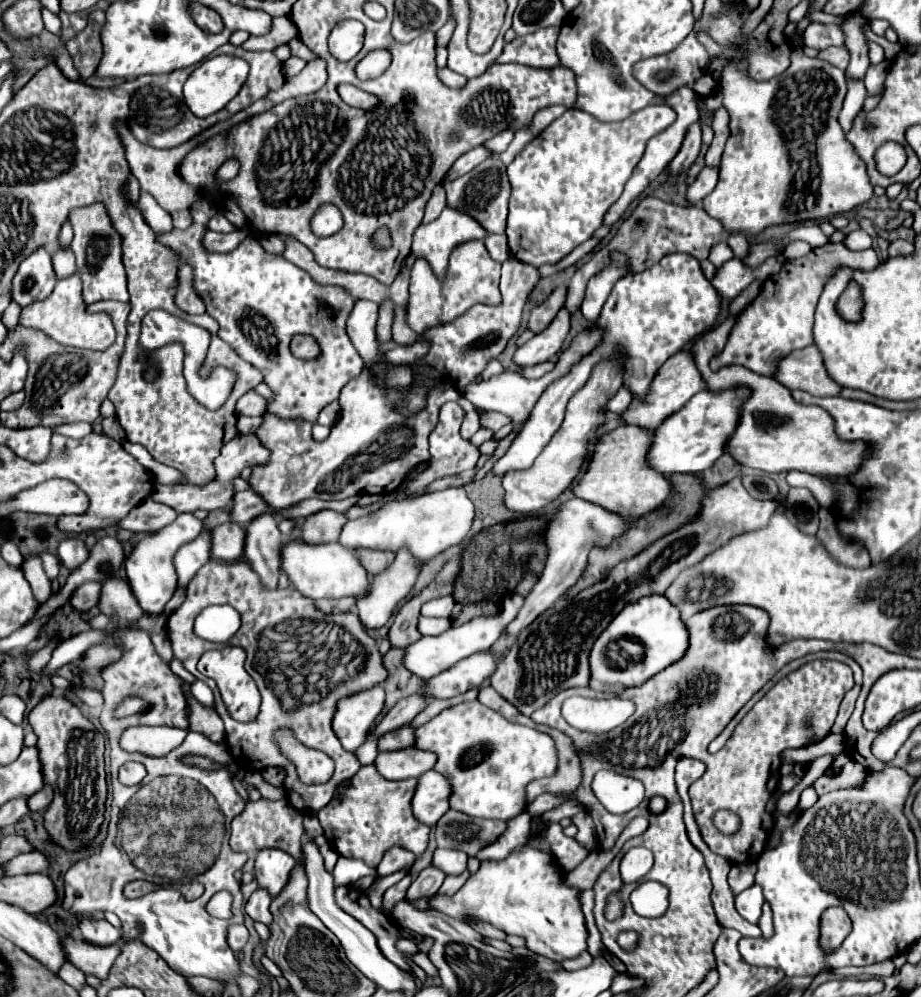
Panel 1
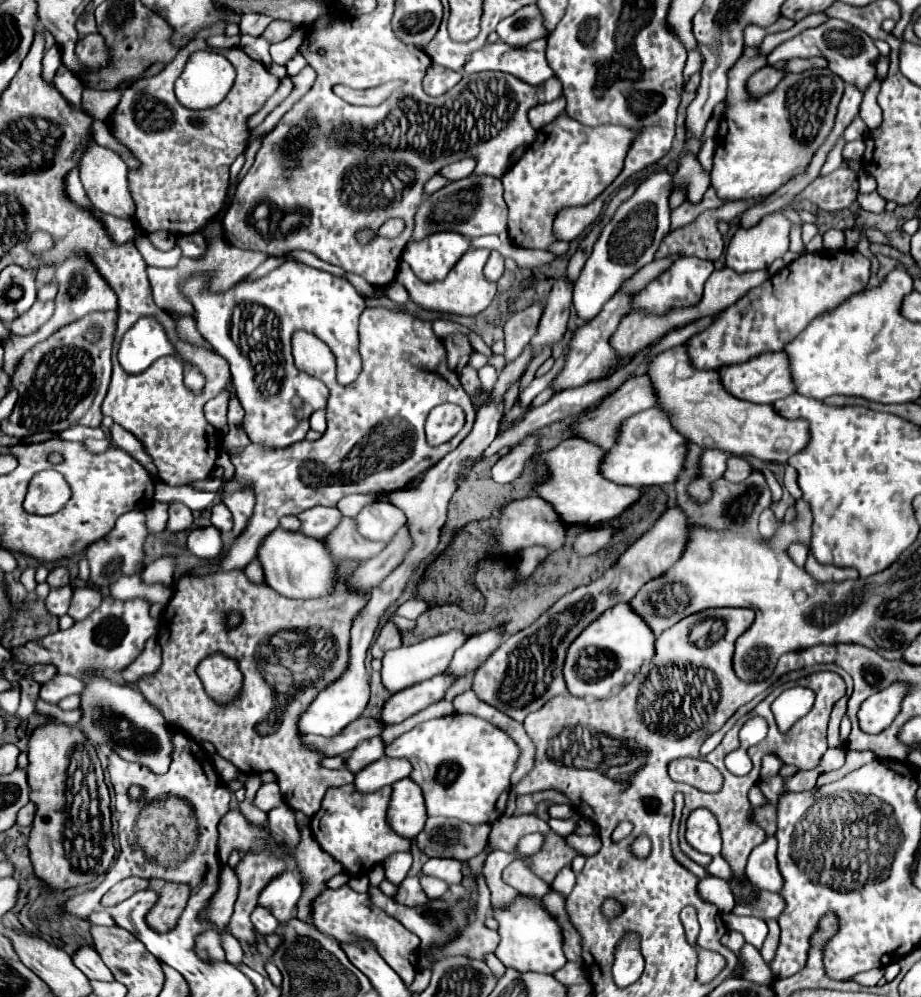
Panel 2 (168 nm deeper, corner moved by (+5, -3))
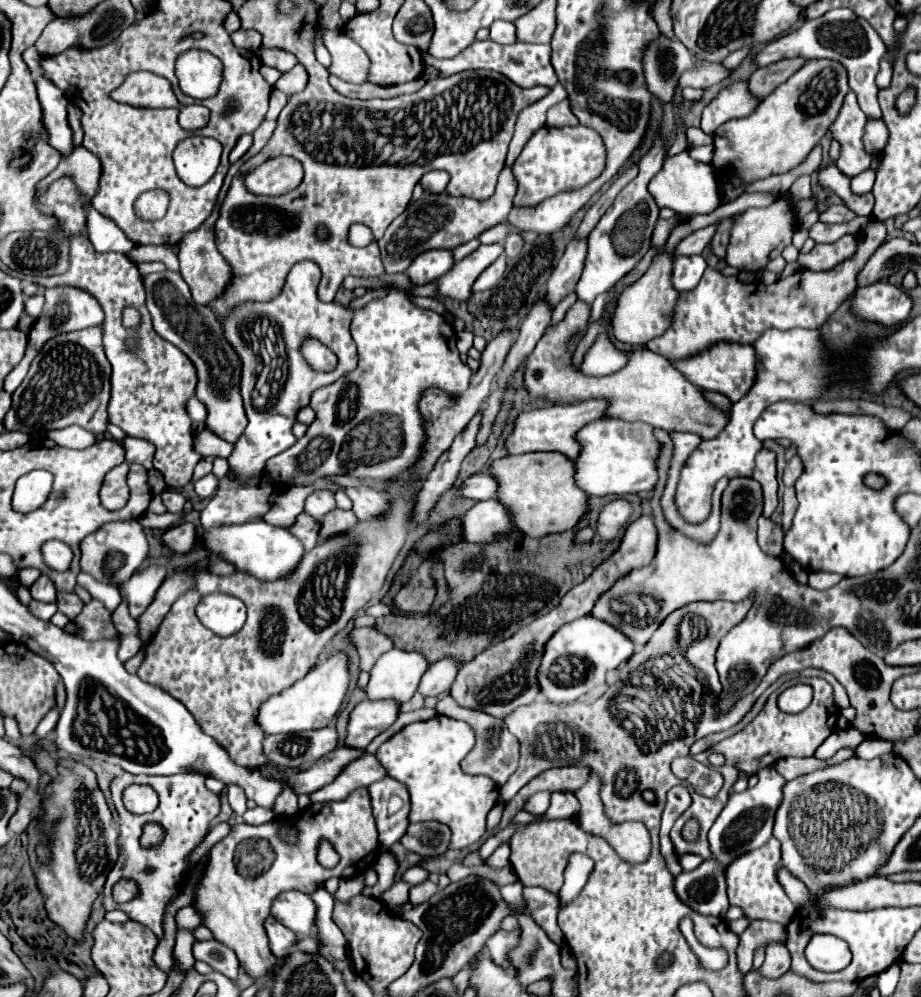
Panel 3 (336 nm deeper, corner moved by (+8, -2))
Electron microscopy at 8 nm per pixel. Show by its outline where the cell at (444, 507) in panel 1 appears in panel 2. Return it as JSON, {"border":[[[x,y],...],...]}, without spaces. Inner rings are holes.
{"border":[[[373,501],[359,511],[355,521],[359,533],[365,539],[389,543],[393,535],[405,525],[405,513],[387,501]]]}

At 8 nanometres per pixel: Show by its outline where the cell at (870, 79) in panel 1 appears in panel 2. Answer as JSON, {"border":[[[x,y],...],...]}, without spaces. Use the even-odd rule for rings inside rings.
{"border":[[[873,81],[869,85],[869,89],[865,91],[865,97],[861,103],[859,117],[865,121],[869,131],[873,131],[881,125],[881,107],[877,105],[877,93],[879,93],[879,81]]]}

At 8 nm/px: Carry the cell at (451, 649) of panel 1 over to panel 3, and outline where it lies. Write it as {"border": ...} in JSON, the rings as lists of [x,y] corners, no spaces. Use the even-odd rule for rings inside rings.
{"border":[[[392,648],[378,658],[370,672],[370,682],[366,690],[368,698],[394,698],[400,702],[408,702],[418,690],[418,684],[428,666],[428,658],[422,652],[406,652],[400,648]]]}

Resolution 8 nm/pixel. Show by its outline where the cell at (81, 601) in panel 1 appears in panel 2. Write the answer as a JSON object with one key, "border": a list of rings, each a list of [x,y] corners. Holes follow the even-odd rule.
{"border":[[[69,585],[49,591],[49,595],[45,599],[45,609],[55,617],[65,615],[69,609],[69,603],[71,603],[71,593],[73,593],[73,589]]]}

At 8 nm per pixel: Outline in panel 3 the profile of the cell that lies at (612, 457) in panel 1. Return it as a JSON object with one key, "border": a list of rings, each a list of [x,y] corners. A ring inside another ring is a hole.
{"border":[[[530,452],[504,456],[490,470],[498,484],[498,500],[512,512],[518,530],[530,538],[544,538],[554,532],[572,530],[588,512],[588,494],[576,486],[576,464],[562,452]]]}

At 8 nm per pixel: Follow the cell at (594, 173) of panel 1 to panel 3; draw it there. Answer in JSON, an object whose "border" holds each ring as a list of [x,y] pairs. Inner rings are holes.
{"border":[[[564,126],[564,128],[540,128],[524,146],[522,154],[512,166],[512,174],[518,182],[518,194],[514,206],[536,206],[542,200],[566,190],[578,190],[596,180],[606,168],[606,146],[602,136],[588,126]]]}

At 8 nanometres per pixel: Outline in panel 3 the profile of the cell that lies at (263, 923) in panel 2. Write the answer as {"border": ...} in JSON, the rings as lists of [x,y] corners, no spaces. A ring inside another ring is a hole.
{"border":[[[268,916],[264,920],[264,928],[266,928],[266,934],[268,934],[268,940],[270,940],[270,950],[274,952],[274,956],[282,958],[288,954],[288,948],[294,944],[296,940],[296,934],[290,932],[286,926],[282,926],[278,920],[274,920],[272,916]]]}

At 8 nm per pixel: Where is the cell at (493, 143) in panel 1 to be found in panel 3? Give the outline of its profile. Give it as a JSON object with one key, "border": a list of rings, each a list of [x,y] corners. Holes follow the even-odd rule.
{"border":[[[434,170],[434,172],[428,172],[426,176],[422,176],[420,184],[430,190],[430,192],[444,192],[446,186],[450,182],[450,174],[444,172],[444,170]]]}

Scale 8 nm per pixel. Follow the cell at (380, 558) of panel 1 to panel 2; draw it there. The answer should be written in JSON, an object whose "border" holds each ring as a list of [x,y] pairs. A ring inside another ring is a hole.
{"border":[[[343,517],[341,525],[325,537],[325,547],[329,547],[329,553],[335,559],[355,559],[355,561],[365,561],[373,557],[373,551],[383,551],[385,543],[379,541],[365,541],[359,533],[357,527],[353,525],[351,517]]]}

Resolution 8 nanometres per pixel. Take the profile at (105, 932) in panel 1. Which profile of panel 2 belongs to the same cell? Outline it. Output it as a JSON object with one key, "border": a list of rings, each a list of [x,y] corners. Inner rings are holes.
{"border":[[[85,945],[83,949],[79,949],[73,957],[73,963],[89,977],[95,981],[113,981],[113,973],[105,967],[105,963],[101,961],[99,953],[95,951],[95,947]]]}

